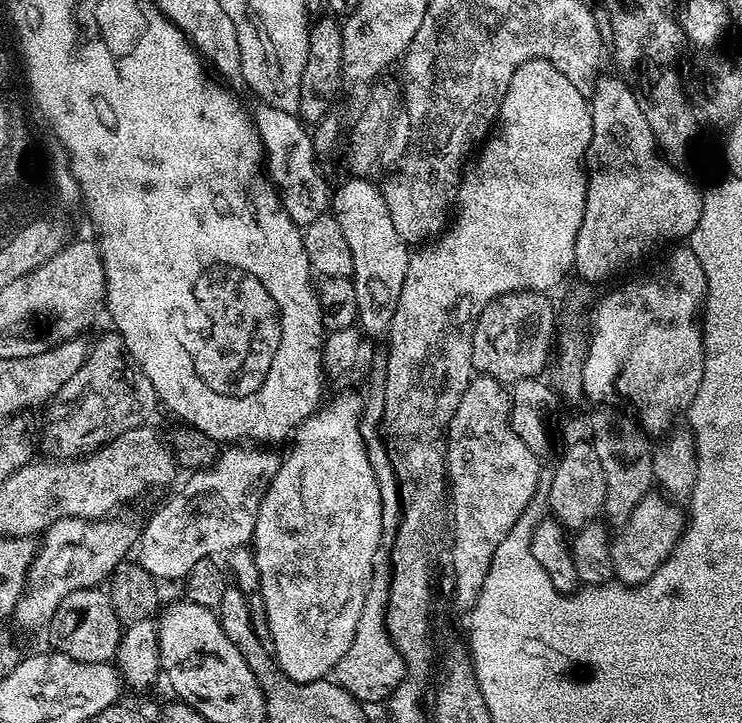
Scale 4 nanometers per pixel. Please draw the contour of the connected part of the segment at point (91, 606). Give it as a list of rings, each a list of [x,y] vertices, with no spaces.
[[[97,586],[66,594],[66,598],[62,598],[62,606],[54,610],[54,618],[48,623],[46,635],[55,651],[66,654],[66,658],[74,658],[74,662],[107,664],[115,661],[122,625],[118,616],[114,614],[114,606],[107,591]]]

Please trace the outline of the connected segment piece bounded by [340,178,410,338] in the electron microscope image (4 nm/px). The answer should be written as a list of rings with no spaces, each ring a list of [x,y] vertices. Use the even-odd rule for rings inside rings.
[[[366,178],[360,184],[360,212],[344,212],[340,219],[346,242],[353,255],[353,272],[350,277],[354,294],[358,298],[356,319],[358,328],[365,337],[387,337],[394,322],[394,310],[398,310],[398,298],[402,298],[402,282],[406,282],[406,266],[410,255],[407,240],[394,230],[390,210],[386,210],[383,191]]]

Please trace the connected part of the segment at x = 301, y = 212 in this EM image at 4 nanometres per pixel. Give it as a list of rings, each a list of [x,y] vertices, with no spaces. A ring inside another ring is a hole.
[[[263,102],[257,105],[251,117],[264,149],[268,178],[276,185],[286,214],[290,214],[297,228],[303,230],[330,208],[330,188],[328,190],[327,182],[316,169],[318,157],[312,145],[312,133],[299,115],[271,108]]]

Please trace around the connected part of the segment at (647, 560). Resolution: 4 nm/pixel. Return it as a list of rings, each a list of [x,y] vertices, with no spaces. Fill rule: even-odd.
[[[649,493],[638,503],[609,545],[613,577],[628,587],[640,585],[664,564],[676,548],[684,530],[686,516],[683,509],[679,509],[679,505],[667,499],[665,495],[657,493]]]

